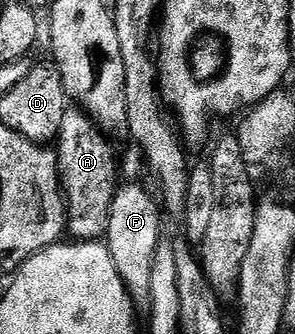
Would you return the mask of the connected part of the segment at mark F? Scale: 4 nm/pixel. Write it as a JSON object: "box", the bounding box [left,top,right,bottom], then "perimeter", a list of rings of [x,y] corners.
{"box":[106,182,162,308],"perimeter":[[[128,182],[125,186],[123,183],[114,196],[114,204],[110,204],[110,228],[106,235],[106,245],[114,260],[114,268],[118,268],[118,276],[122,276],[122,284],[126,284],[126,292],[131,296],[133,303],[141,308],[147,308],[150,304],[154,256],[162,244],[162,206],[157,195],[153,191],[152,194],[136,182]]]}

